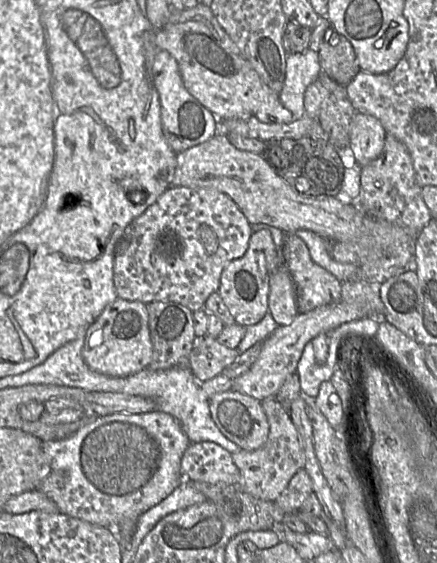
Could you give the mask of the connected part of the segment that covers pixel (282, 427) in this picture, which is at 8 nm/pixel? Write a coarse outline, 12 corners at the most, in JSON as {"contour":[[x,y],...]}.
{"contour":[[261,404],[266,442],[232,460],[240,491],[275,501],[304,467],[289,413]]}

